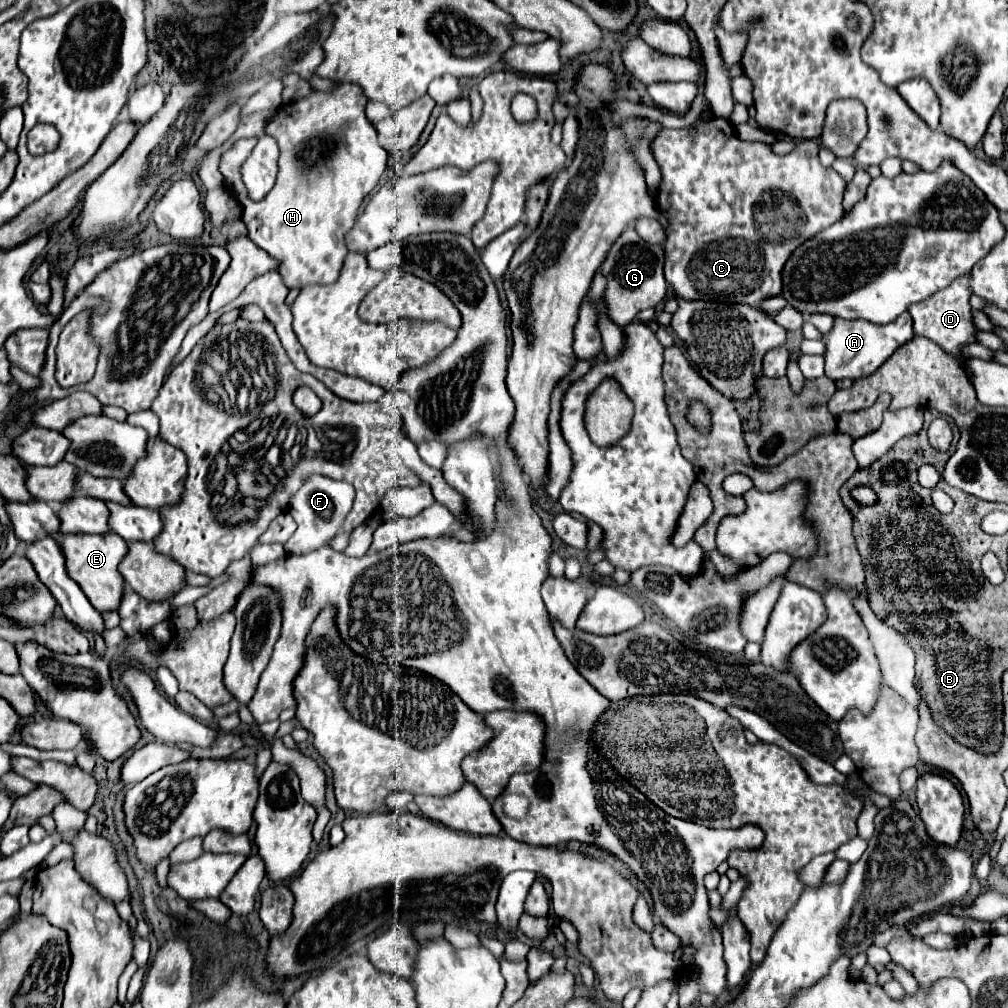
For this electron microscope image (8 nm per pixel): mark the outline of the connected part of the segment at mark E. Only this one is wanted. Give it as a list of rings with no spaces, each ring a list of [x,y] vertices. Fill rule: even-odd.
[[[109,532],[107,536],[61,536],[59,534],[55,536],[55,540],[63,544],[69,576],[79,582],[79,586],[83,588],[89,602],[97,608],[97,612],[117,610],[125,588],[125,580],[117,566],[127,554],[127,542],[115,532]]]

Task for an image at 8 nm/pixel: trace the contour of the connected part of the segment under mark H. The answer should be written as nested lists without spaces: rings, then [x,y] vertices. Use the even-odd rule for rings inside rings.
[[[339,84],[339,90],[313,92],[309,98],[281,106],[277,116],[265,128],[265,134],[273,136],[279,146],[279,174],[271,192],[259,202],[247,196],[245,184],[241,182],[241,164],[249,158],[257,138],[237,140],[233,148],[227,150],[221,158],[221,174],[225,176],[225,184],[235,192],[243,208],[241,220],[249,230],[249,238],[279,262],[277,272],[281,274],[287,288],[303,288],[307,284],[331,284],[339,278],[343,260],[349,252],[345,246],[345,234],[353,228],[363,198],[377,186],[381,174],[387,168],[387,152],[377,144],[377,132],[373,124],[365,118],[365,102],[365,96],[361,98],[353,90],[353,86],[343,88],[343,84]],[[335,112],[341,114],[341,120],[349,120],[343,132],[337,128],[337,136]]]

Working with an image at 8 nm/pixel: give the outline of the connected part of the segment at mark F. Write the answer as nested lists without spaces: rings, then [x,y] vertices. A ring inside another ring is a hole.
[[[309,476],[303,488],[291,498],[289,512],[297,522],[297,530],[284,545],[288,554],[305,554],[329,546],[329,542],[339,534],[345,516],[353,506],[355,490],[347,482],[327,480],[325,476]]]

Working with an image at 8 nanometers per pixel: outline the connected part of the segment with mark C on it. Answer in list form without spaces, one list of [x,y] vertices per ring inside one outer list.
[[[711,118],[703,124],[699,124],[693,134],[687,128],[681,128],[681,130],[663,128],[659,132],[659,136],[653,140],[651,148],[653,148],[653,156],[659,164],[659,168],[663,172],[663,184],[655,192],[655,204],[671,222],[671,226],[667,228],[667,240],[665,240],[665,280],[667,280],[667,284],[673,286],[675,296],[679,296],[683,300],[719,300],[721,298],[727,302],[739,302],[739,304],[759,308],[759,304],[765,298],[777,296],[781,292],[781,270],[783,270],[783,264],[787,262],[787,256],[791,256],[791,252],[799,244],[803,244],[803,240],[809,240],[813,232],[819,232],[825,226],[829,228],[831,224],[835,224],[835,220],[840,220],[844,214],[842,202],[847,183],[833,168],[825,168],[819,164],[817,140],[797,142],[793,152],[789,152],[785,156],[777,156],[771,152],[769,144],[739,140],[733,124],[729,120]]]

